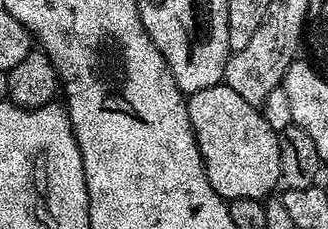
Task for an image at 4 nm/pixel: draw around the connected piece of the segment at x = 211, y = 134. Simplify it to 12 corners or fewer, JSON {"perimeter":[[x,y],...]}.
{"perimeter":[[225,84],[187,111],[224,200],[280,185],[279,134]]}

